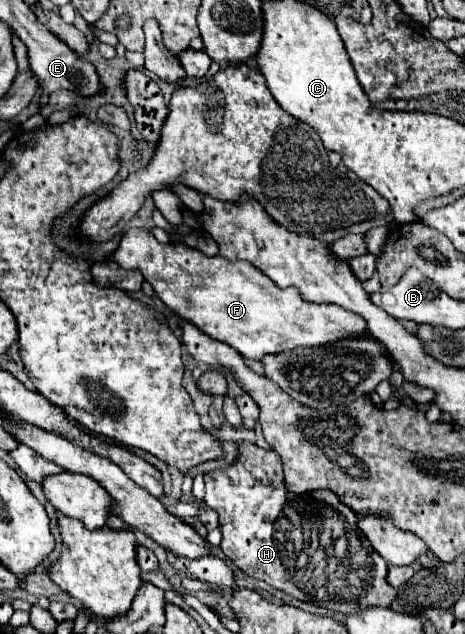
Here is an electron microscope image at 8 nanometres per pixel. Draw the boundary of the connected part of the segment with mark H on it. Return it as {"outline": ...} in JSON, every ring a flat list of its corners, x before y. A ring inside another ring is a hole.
{"outline":[[240,443,240,457,228,469,210,471,204,475,204,503,220,517,222,553,240,567,246,575,260,579,294,599,314,603,318,607,340,611,344,615,358,613,368,607,388,607,396,589,386,581,388,563,372,549,370,541,356,527,356,515,330,491,318,489,304,495,288,493,282,485,282,461,274,449,260,449,252,443],[338,565,346,575,338,577]]}

